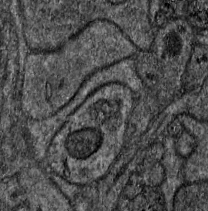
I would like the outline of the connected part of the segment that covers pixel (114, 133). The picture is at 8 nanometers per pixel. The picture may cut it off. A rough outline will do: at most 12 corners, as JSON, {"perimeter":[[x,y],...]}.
{"perimeter":[[94,91],[52,139],[45,168],[97,184],[125,146],[135,94]]}

